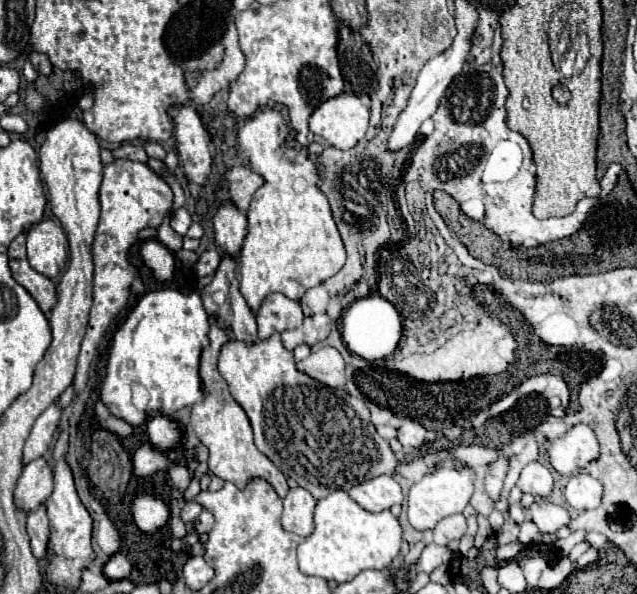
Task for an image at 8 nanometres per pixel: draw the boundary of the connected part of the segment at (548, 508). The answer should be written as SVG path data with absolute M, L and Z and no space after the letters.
M534 503L530 509L526 509L526 515L532 517L532 521L538 525L540 531L544 533L554 533L564 525L570 525L570 515L564 507L556 503Z

